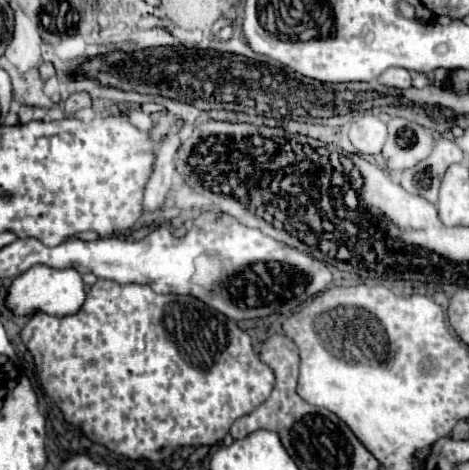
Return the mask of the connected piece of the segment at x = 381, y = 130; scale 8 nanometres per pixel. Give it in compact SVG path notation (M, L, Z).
M363 115L351 125L349 139L359 153L379 155L387 139L387 125L375 115Z

